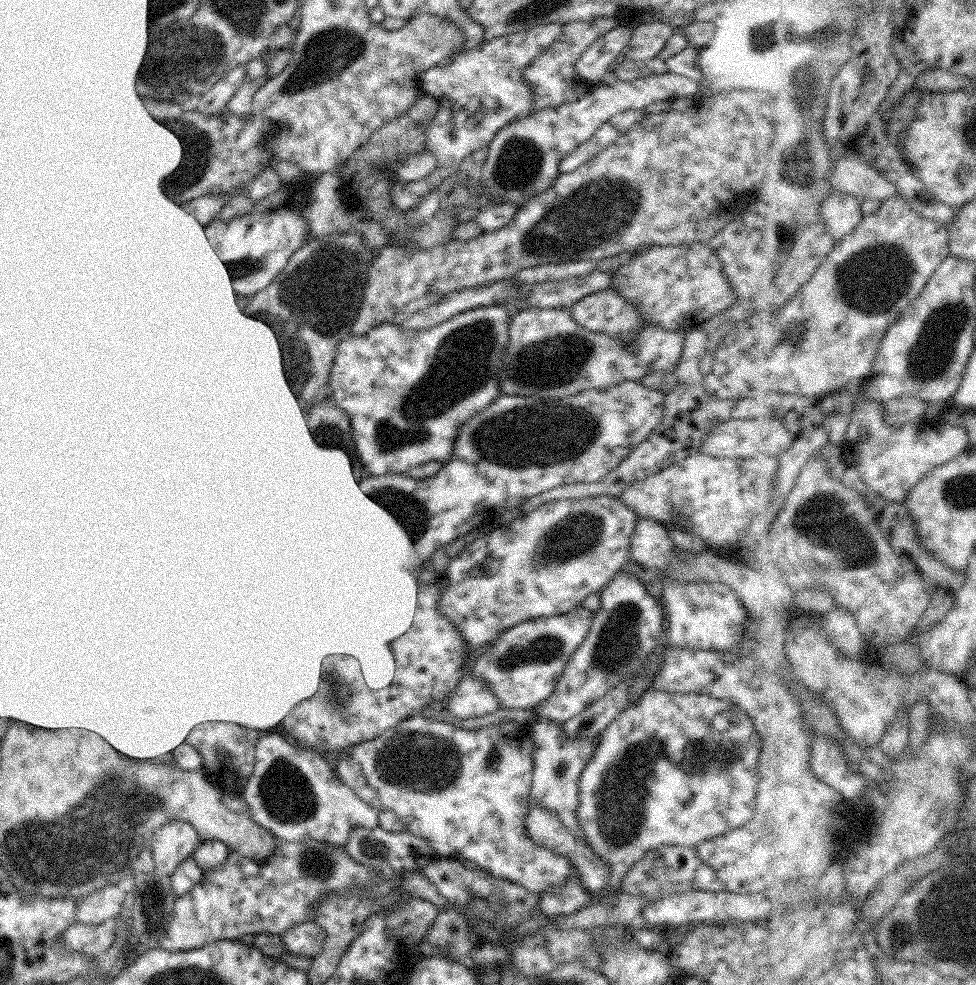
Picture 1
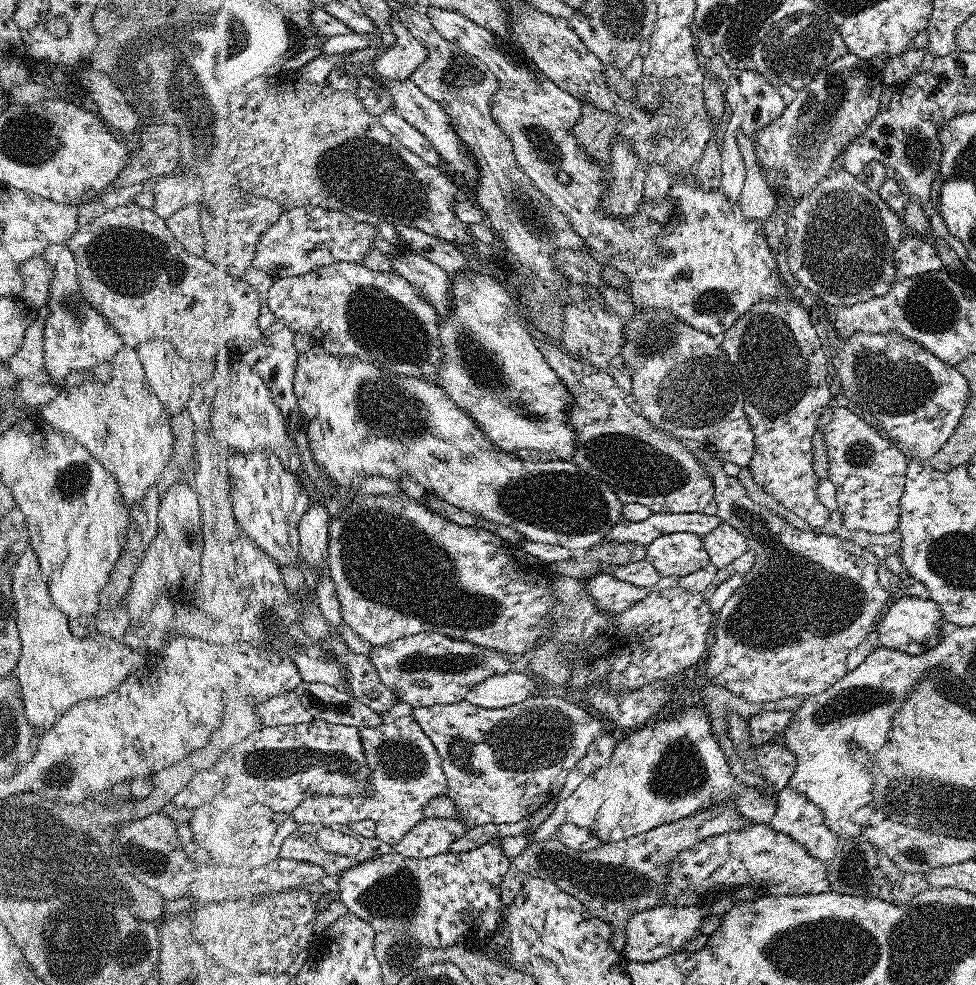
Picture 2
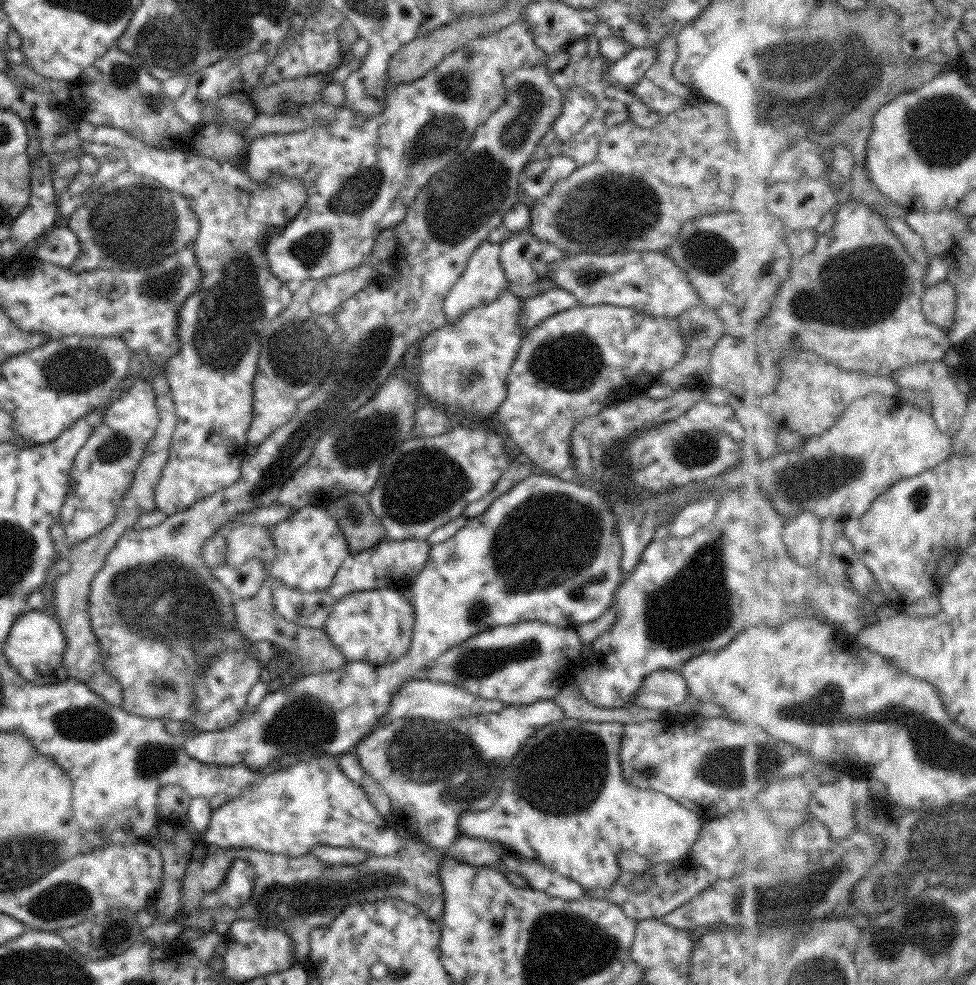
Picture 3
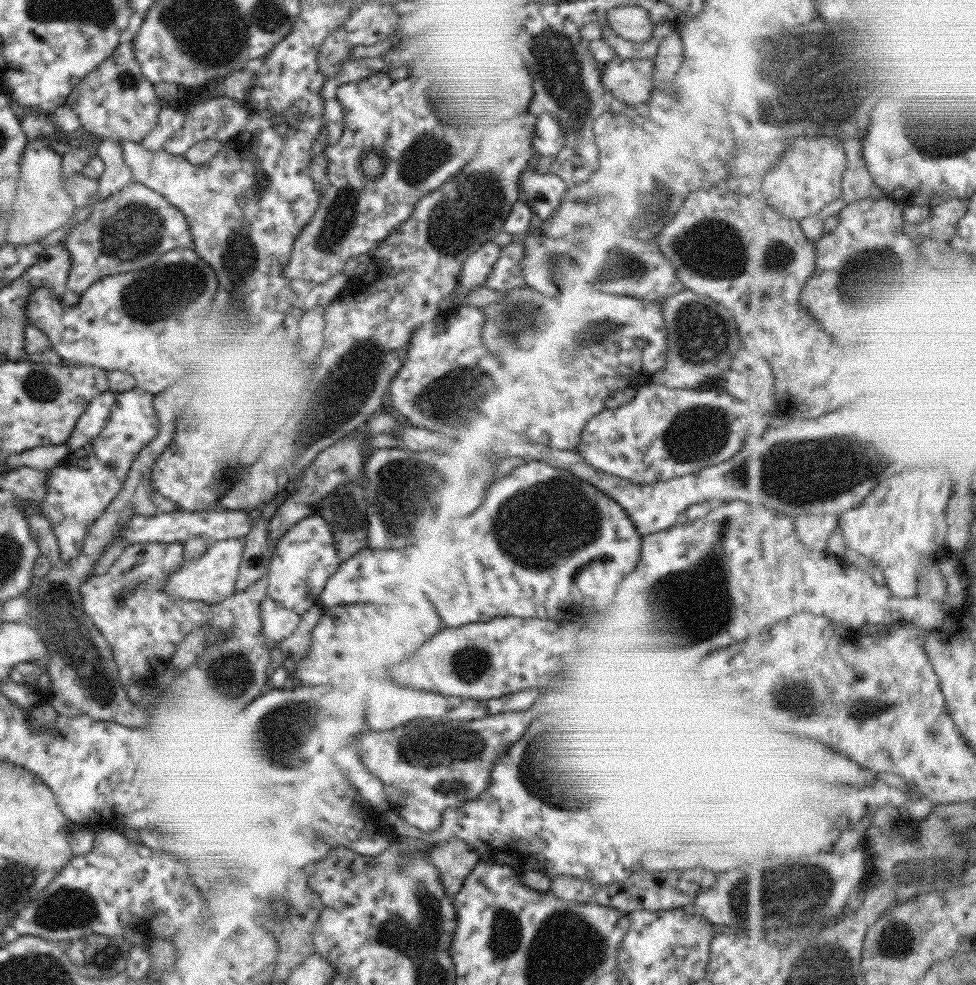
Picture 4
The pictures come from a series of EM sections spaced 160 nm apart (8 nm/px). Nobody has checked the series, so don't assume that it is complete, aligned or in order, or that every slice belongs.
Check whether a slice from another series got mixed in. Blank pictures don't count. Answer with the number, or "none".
none

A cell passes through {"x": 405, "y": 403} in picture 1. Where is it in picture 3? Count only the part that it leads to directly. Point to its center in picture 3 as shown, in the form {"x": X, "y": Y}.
{"x": 483, "y": 280}

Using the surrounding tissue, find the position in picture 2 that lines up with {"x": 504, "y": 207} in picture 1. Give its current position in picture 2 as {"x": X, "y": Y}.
{"x": 477, "y": 205}

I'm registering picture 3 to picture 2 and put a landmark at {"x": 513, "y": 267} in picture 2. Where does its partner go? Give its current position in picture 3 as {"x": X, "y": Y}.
{"x": 470, "y": 252}

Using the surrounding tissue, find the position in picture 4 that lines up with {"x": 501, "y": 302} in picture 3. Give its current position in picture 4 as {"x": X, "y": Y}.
{"x": 497, "y": 311}

